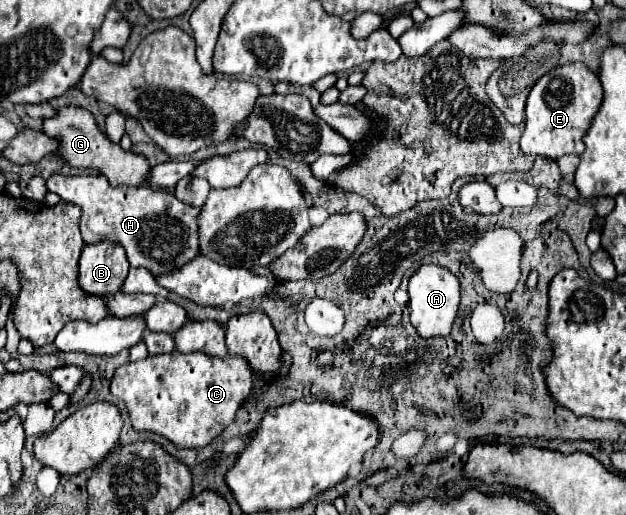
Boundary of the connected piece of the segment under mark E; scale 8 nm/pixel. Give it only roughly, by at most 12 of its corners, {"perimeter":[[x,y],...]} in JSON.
{"perimeter":[[585,64],[547,72],[531,88],[525,154],[559,160],[585,150],[603,102]]}

